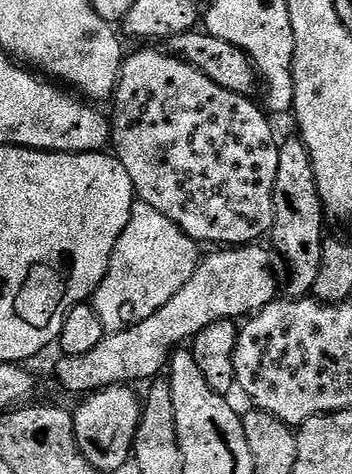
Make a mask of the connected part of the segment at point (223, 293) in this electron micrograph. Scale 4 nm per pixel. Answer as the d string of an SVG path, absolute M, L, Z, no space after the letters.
M232 245L227 249L213 250L216 251L213 255L205 254L195 273L184 281L183 289L174 293L174 297L170 297L170 301L166 305L162 305L162 309L158 309L150 317L146 317L146 321L126 327L122 331L105 334L104 340L90 353L64 355L61 358L61 363L56 367L56 375L60 378L61 385L66 390L80 395L79 397L87 396L94 391L105 391L107 387L137 385L136 383L142 382L143 379L154 378L163 367L165 370L177 348L195 339L198 333L202 333L202 329L223 319L243 320L245 317L255 315L263 307L277 302L276 271L272 268L273 252L268 247L269 252L260 246L264 245Z

